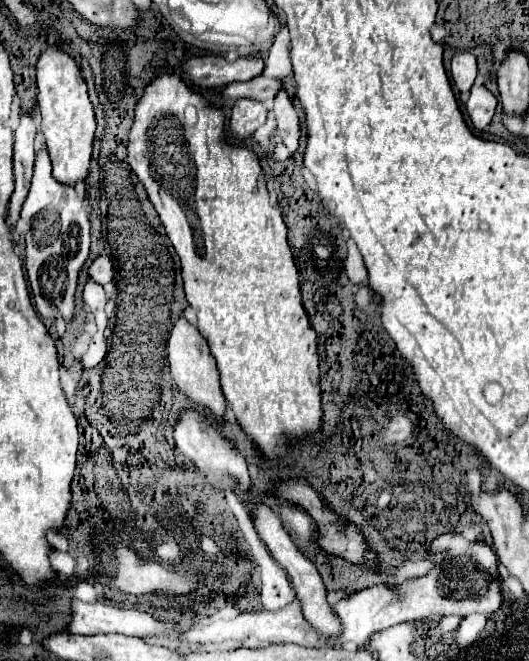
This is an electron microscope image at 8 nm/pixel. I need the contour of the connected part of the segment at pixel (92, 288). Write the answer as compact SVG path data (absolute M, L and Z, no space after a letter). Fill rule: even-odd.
M89 280L85 284L85 290L83 290L83 302L93 310L103 310L105 304L107 304L107 296L105 296L105 288L93 280Z

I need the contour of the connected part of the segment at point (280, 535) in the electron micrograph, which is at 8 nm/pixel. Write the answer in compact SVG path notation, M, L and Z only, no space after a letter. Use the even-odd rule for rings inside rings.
M253 504L253 508L251 508L251 520L253 520L253 526L255 526L259 538L265 542L267 550L271 552L273 560L279 562L281 568L285 568L287 578L293 584L295 600L301 604L301 612L303 612L305 620L309 620L309 624L313 624L313 628L317 628L317 632L321 632L321 636L337 636L337 632L341 632L341 620L337 620L337 616L333 616L333 608L327 602L327 590L323 586L323 580L321 580L317 568L297 550L297 546L289 538L287 530L283 528L281 520L271 512L269 506L265 506L265 504Z

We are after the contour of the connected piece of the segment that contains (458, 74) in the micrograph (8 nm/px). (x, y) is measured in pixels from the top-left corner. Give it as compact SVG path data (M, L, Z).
M455 52L451 60L451 76L461 94L467 94L477 78L477 62L471 52Z

